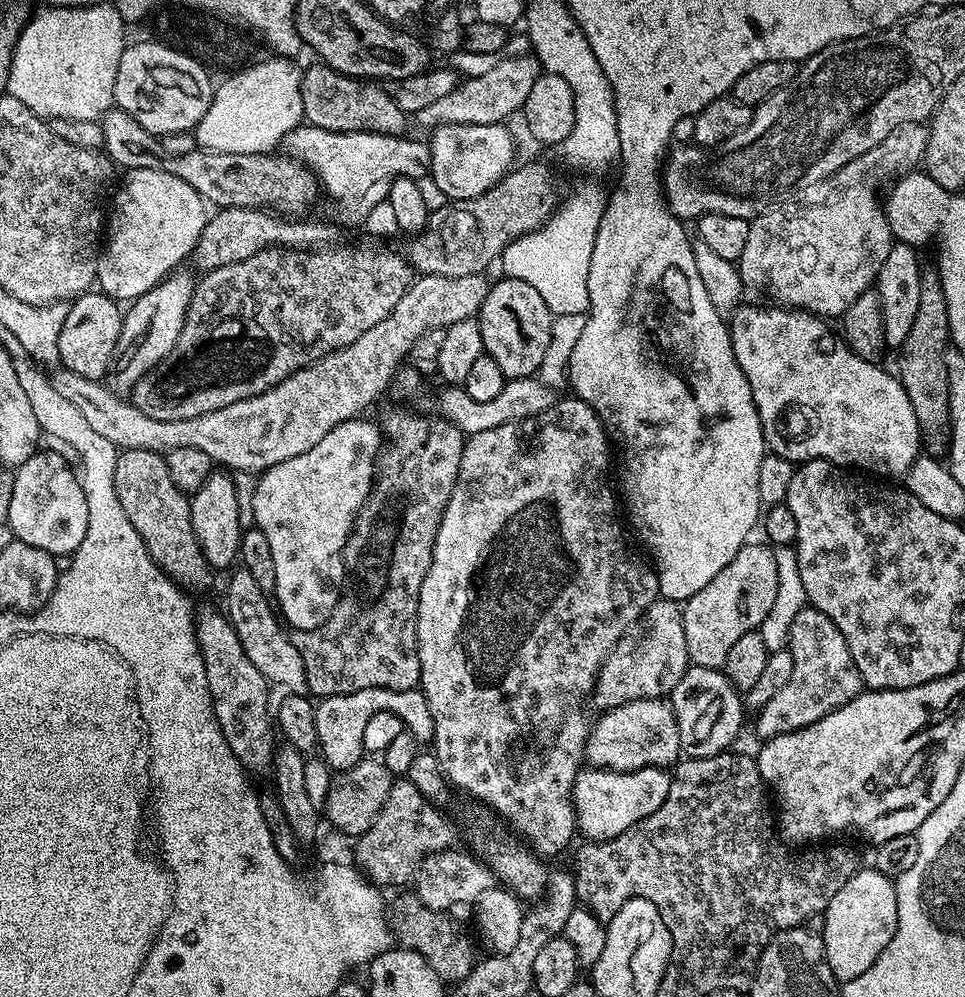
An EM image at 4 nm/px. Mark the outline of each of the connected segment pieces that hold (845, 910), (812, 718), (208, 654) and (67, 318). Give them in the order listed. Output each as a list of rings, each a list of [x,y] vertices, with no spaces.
[[[872,866],[861,867],[850,882],[834,894],[834,902],[830,902],[823,913],[824,953],[836,981],[869,975],[878,954],[890,946],[890,938],[894,938],[894,930],[898,926],[898,898],[893,877],[883,876]]]
[[[806,606],[798,618],[794,618],[786,651],[794,658],[794,674],[790,674],[788,685],[778,690],[778,694],[774,694],[774,698],[770,698],[754,716],[766,722],[768,732],[777,736],[802,730],[846,706],[846,702],[865,691],[864,679],[858,674],[858,666],[854,666],[854,658],[850,658],[850,646],[846,646],[842,630],[817,608]]]
[[[223,611],[204,612],[196,616],[196,640],[206,666],[206,682],[212,695],[218,726],[230,750],[234,750],[245,769],[252,771],[253,768],[260,772],[267,764],[269,767],[273,763],[278,747],[270,704],[268,708],[268,679],[258,674],[258,666],[246,658],[246,650],[242,650],[242,642],[238,642],[238,634]]]
[[[89,290],[71,301],[69,308],[72,309],[64,312],[64,321],[58,334],[60,364],[74,370],[74,374],[82,374],[82,378],[103,381],[114,364],[124,321],[121,305],[99,290]]]

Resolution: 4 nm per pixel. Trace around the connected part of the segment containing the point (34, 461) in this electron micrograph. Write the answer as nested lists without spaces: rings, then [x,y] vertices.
[[[37,450],[26,462],[18,465],[14,472],[14,494],[10,498],[10,526],[12,527],[13,537],[22,542],[26,542],[30,546],[38,546],[38,550],[46,550],[51,556],[66,555],[76,551],[76,547],[82,542],[82,538],[86,538],[86,526],[88,525],[88,507],[86,506],[86,494],[80,485],[79,475],[59,456],[56,452],[44,452],[45,450]]]

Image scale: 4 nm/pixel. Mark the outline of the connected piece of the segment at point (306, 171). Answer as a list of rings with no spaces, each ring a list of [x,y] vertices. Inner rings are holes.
[[[193,146],[189,152],[177,156],[164,156],[158,160],[159,167],[182,178],[209,205],[222,208],[259,208],[275,210],[284,214],[304,214],[321,195],[320,181],[308,165],[294,160],[287,154],[222,154],[208,148]]]

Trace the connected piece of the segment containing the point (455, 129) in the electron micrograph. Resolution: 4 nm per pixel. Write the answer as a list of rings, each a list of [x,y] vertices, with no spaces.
[[[439,124],[431,129],[434,182],[449,200],[469,200],[486,194],[513,167],[512,136],[504,124]]]

